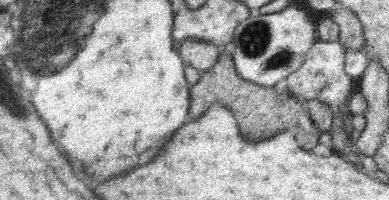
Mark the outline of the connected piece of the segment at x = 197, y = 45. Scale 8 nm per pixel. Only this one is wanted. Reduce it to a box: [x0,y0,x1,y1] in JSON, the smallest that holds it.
[178,39,221,72]

